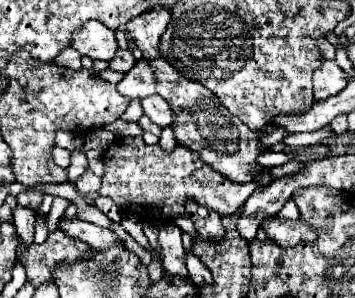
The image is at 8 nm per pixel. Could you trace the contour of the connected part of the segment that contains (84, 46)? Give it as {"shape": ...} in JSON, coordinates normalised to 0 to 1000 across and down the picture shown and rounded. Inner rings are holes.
{"shape":[[[245,70],[223,104],[211,104],[200,151],[228,185],[290,205],[313,205],[335,164],[324,104],[279,70]]]}

